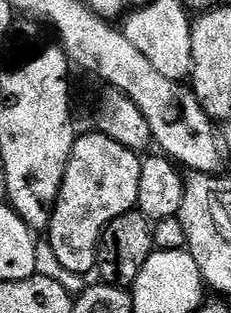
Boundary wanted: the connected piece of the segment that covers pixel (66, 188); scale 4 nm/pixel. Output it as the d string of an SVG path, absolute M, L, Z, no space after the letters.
M99 132L84 134L72 143L52 219L46 231L52 254L64 270L88 274L97 269L96 249L105 228L127 210L137 209L141 155Z

